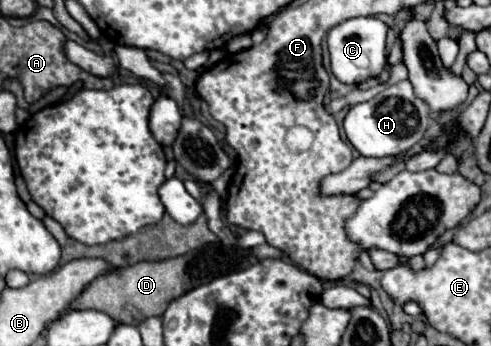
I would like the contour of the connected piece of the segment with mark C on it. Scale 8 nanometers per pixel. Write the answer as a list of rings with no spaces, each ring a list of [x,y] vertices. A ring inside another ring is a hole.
[[[371,16],[349,18],[349,20],[333,26],[327,34],[327,46],[329,46],[331,70],[333,70],[335,78],[349,86],[367,82],[369,78],[377,78],[387,64],[385,38],[387,38],[387,24],[377,18],[371,18]]]

